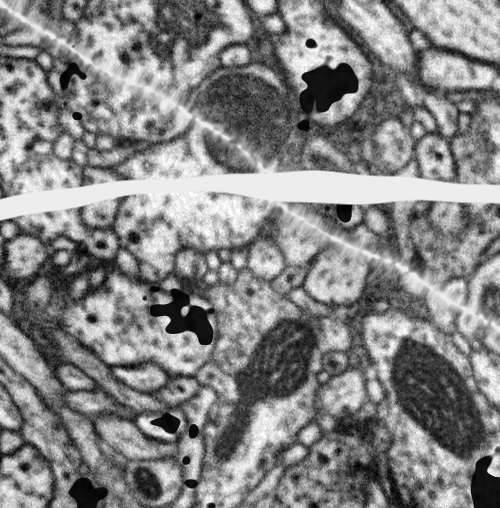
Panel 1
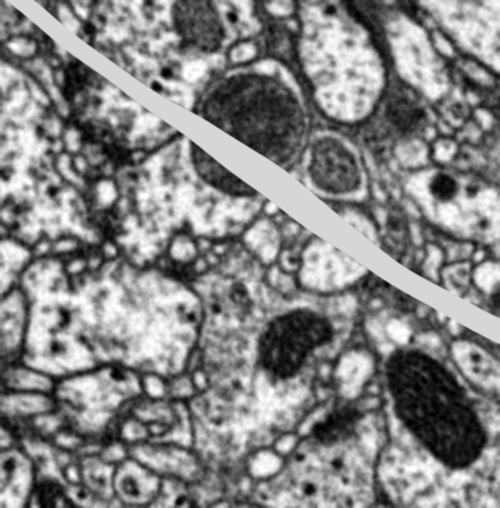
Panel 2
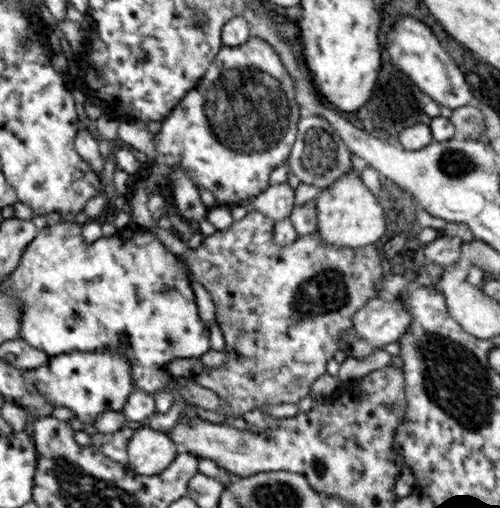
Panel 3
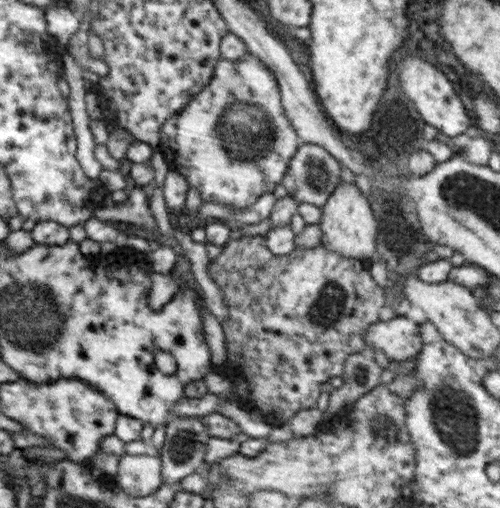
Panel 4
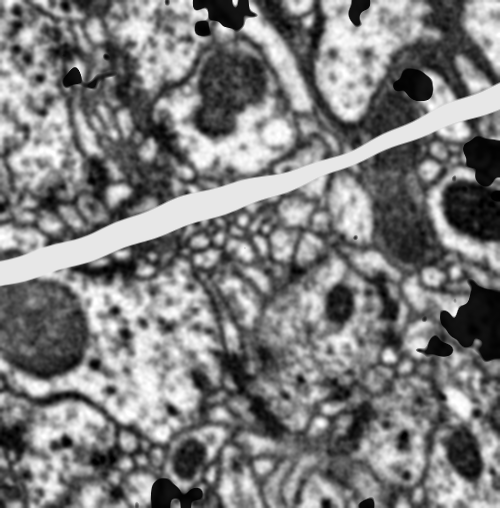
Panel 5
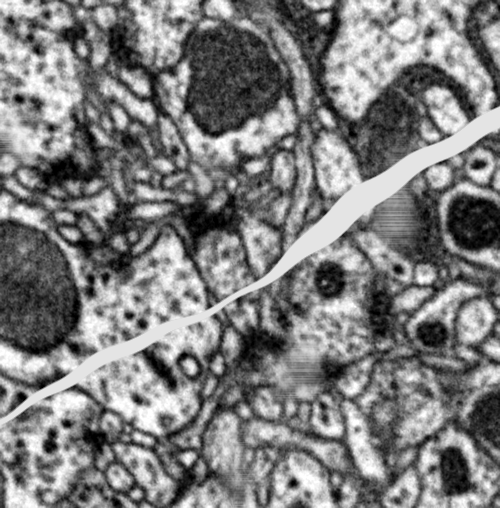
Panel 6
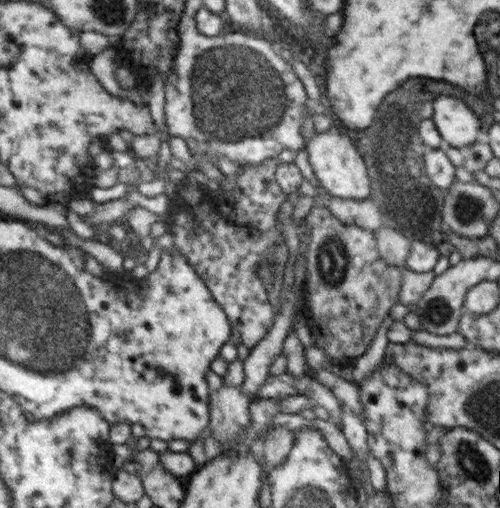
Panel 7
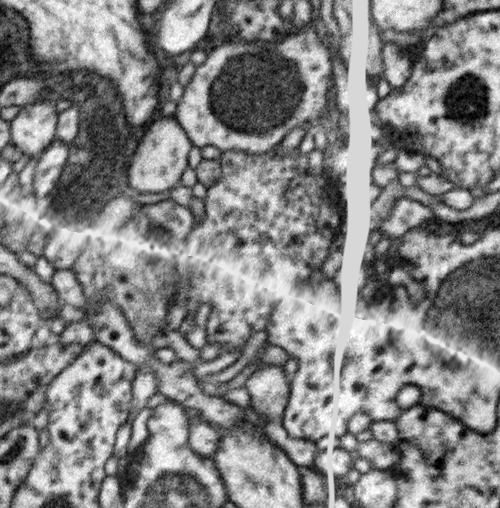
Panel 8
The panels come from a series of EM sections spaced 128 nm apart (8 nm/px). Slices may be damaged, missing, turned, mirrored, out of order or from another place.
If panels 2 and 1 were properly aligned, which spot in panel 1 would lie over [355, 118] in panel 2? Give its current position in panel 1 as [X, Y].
[344, 116]

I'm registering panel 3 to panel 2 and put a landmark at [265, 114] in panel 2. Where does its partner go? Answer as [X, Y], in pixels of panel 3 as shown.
[258, 102]

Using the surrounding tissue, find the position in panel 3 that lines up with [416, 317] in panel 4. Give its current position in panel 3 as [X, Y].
[421, 291]

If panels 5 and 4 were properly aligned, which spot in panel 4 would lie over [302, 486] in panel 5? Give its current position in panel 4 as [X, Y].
[297, 473]

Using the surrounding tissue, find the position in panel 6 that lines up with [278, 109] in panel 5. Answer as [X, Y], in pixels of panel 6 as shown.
[279, 103]

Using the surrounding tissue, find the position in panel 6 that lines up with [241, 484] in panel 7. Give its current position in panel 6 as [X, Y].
[231, 486]

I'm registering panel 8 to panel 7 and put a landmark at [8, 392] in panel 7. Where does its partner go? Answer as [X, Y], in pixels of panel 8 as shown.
[498, 389]

